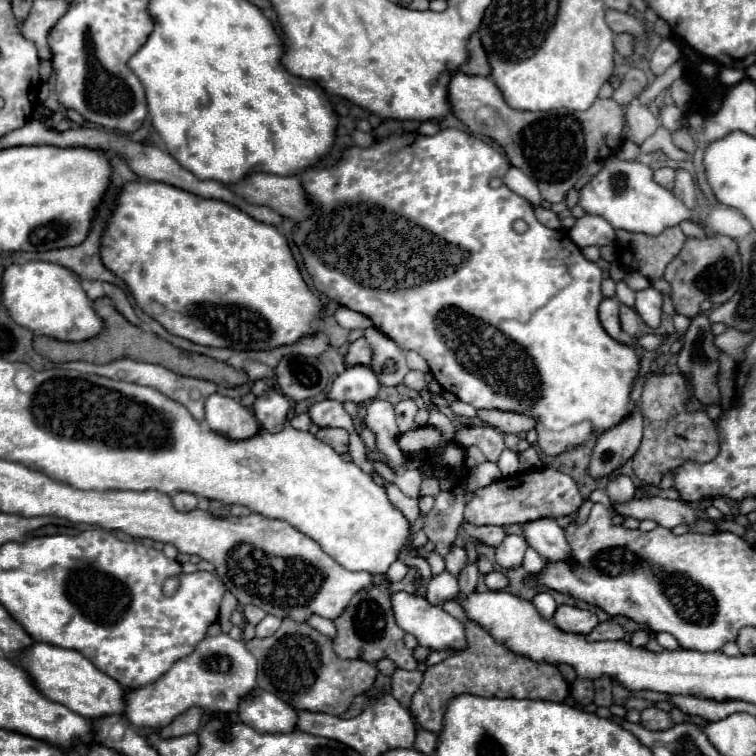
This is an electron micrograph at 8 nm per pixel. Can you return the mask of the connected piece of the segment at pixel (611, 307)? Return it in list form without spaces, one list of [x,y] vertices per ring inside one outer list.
[[[606,298],[602,304],[600,304],[600,322],[604,326],[604,330],[620,340],[622,336],[622,326],[620,326],[620,302],[616,298]]]

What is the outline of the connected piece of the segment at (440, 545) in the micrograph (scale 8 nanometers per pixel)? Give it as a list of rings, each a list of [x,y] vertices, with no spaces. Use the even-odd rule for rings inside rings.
[[[440,492],[436,496],[434,508],[426,514],[424,532],[428,540],[436,544],[434,552],[442,558],[448,554],[448,550],[452,550],[458,528],[464,522],[462,510],[464,510],[464,496],[454,496],[452,492]]]

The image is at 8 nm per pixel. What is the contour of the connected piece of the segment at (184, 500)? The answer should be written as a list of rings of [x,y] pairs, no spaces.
[[[178,492],[172,496],[172,504],[176,506],[176,510],[196,510],[198,496],[188,494],[188,492]]]

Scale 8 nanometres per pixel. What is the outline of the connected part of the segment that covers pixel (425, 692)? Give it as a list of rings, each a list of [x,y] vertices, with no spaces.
[[[472,620],[464,622],[464,630],[468,640],[466,650],[442,660],[440,664],[428,666],[428,670],[424,672],[424,682],[412,698],[410,712],[420,728],[440,734],[444,710],[448,708],[448,702],[452,702],[452,698],[460,694],[480,698],[530,698],[550,702],[564,702],[568,698],[570,684],[562,678],[560,670],[554,664],[534,662],[528,656],[508,650]]]

